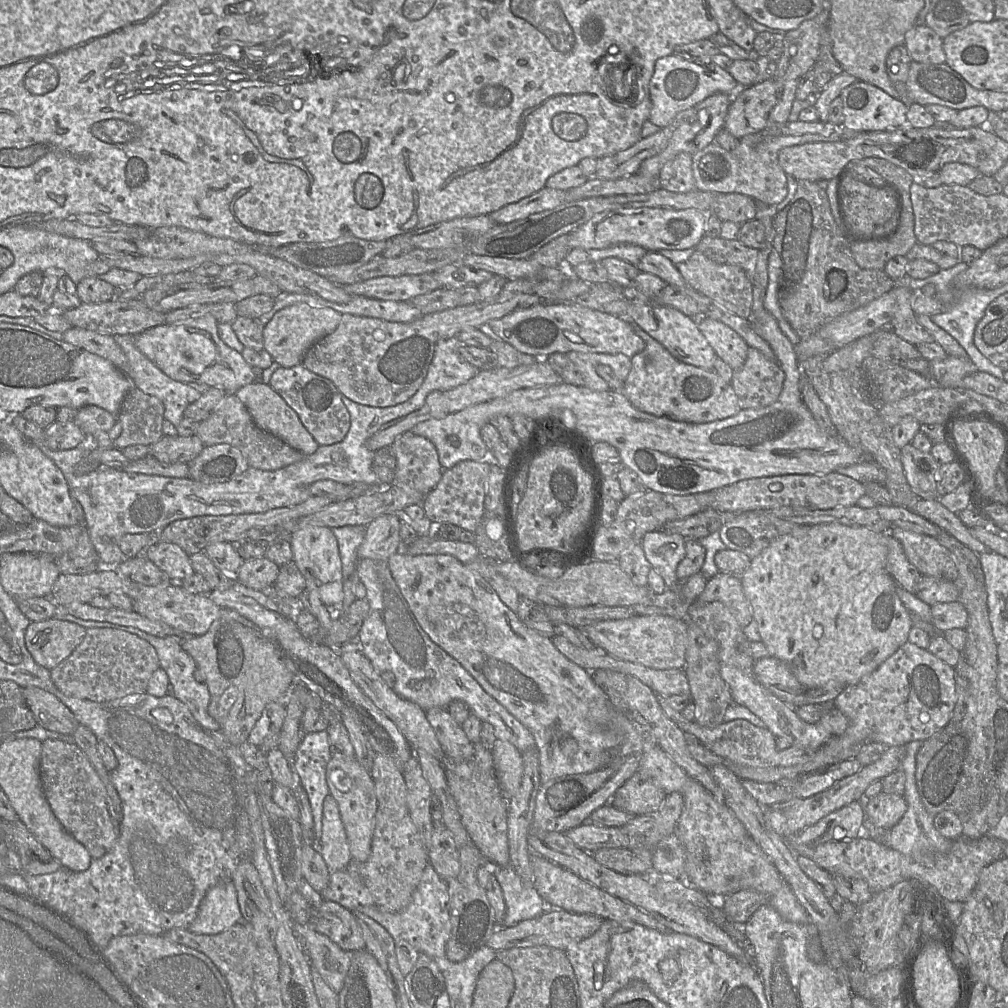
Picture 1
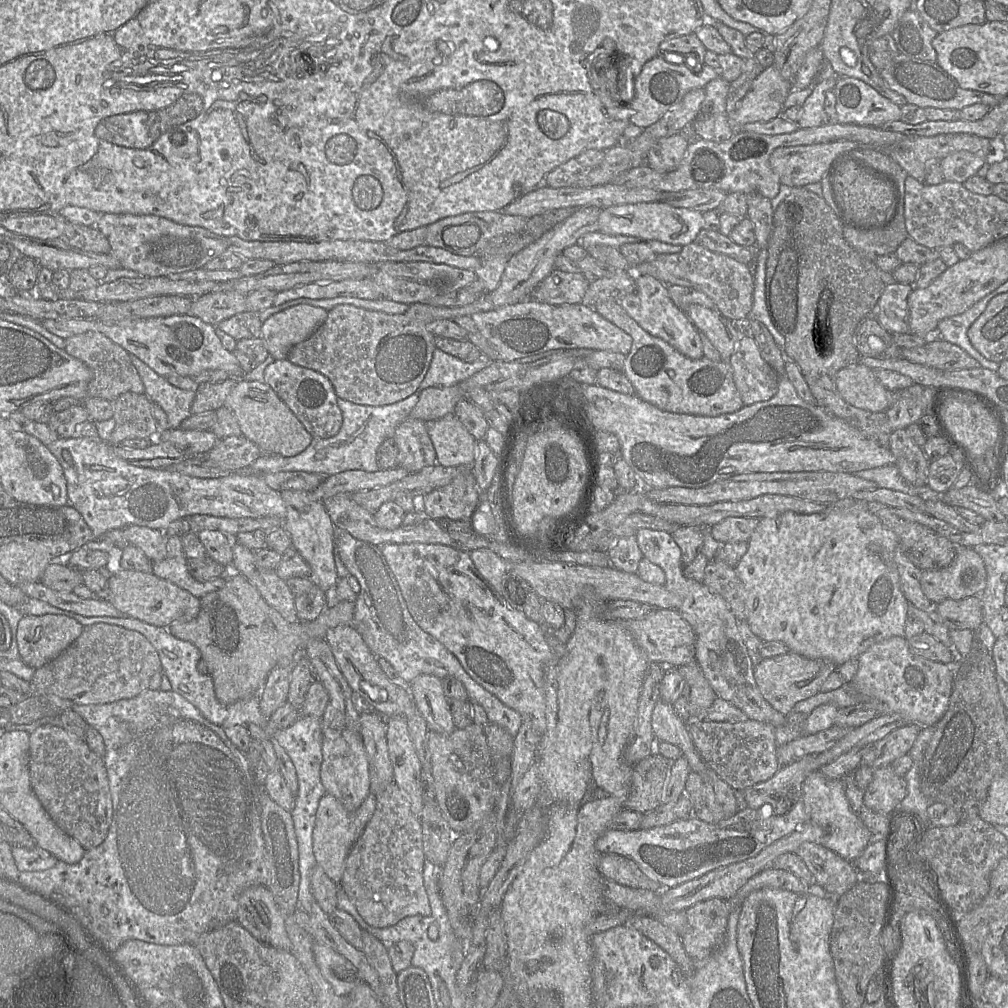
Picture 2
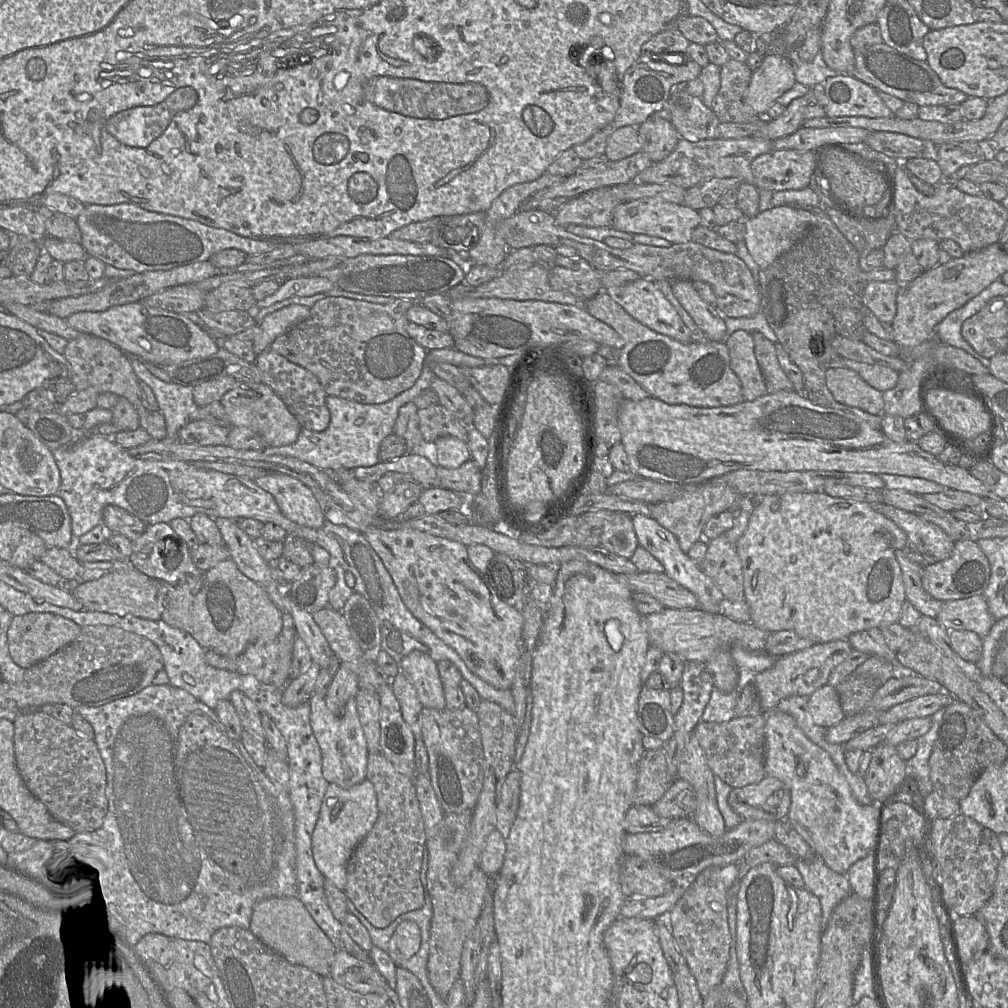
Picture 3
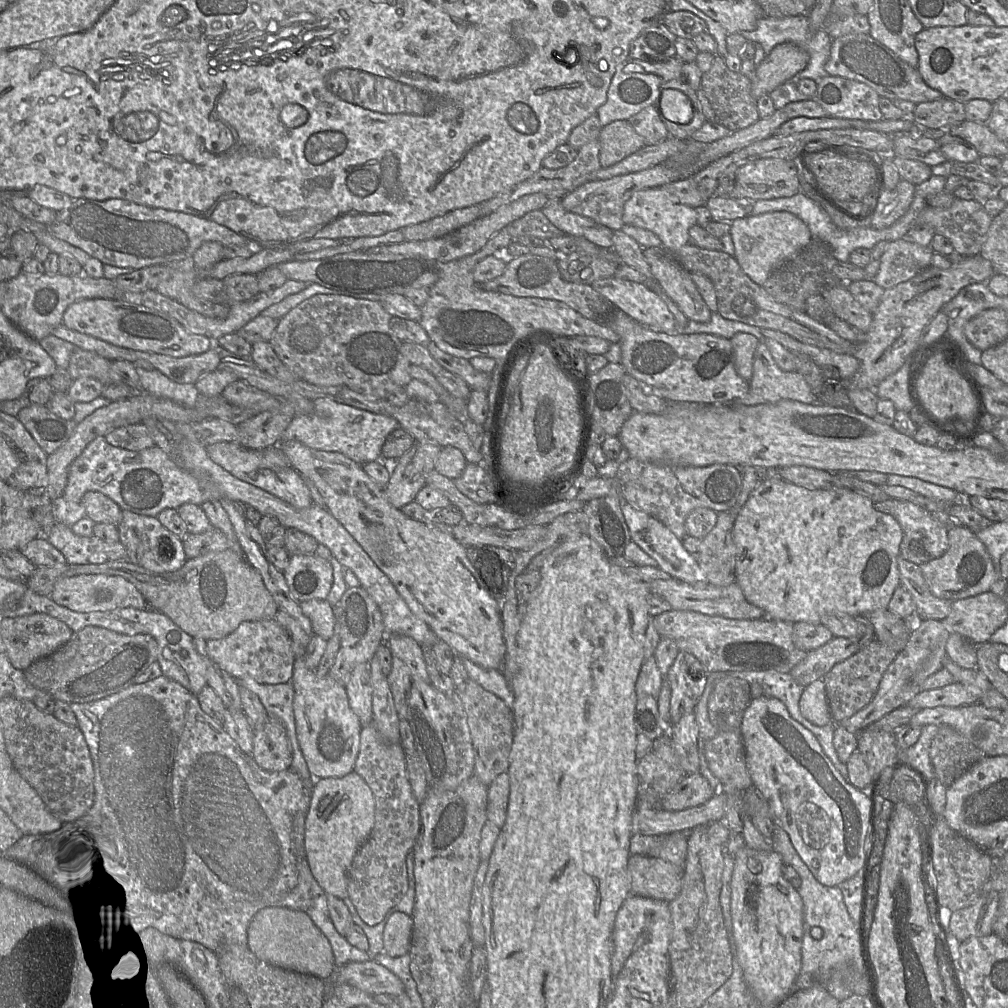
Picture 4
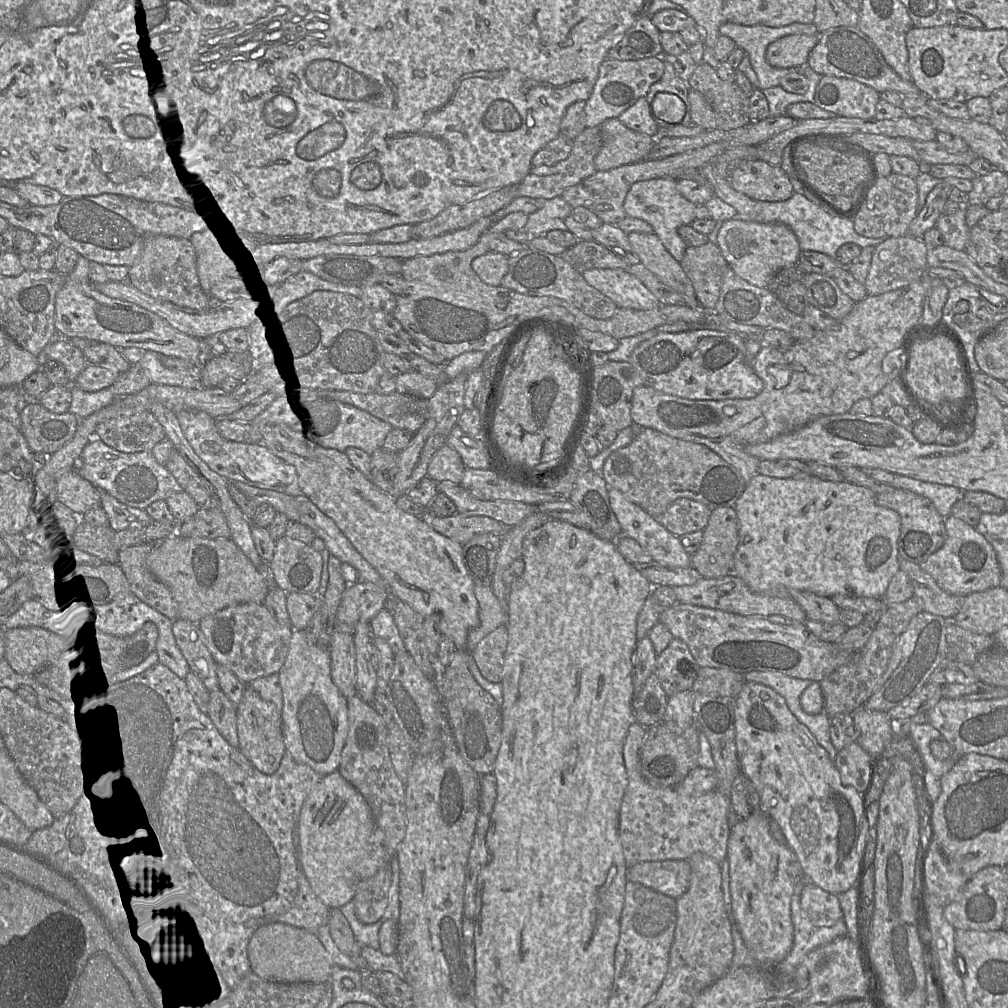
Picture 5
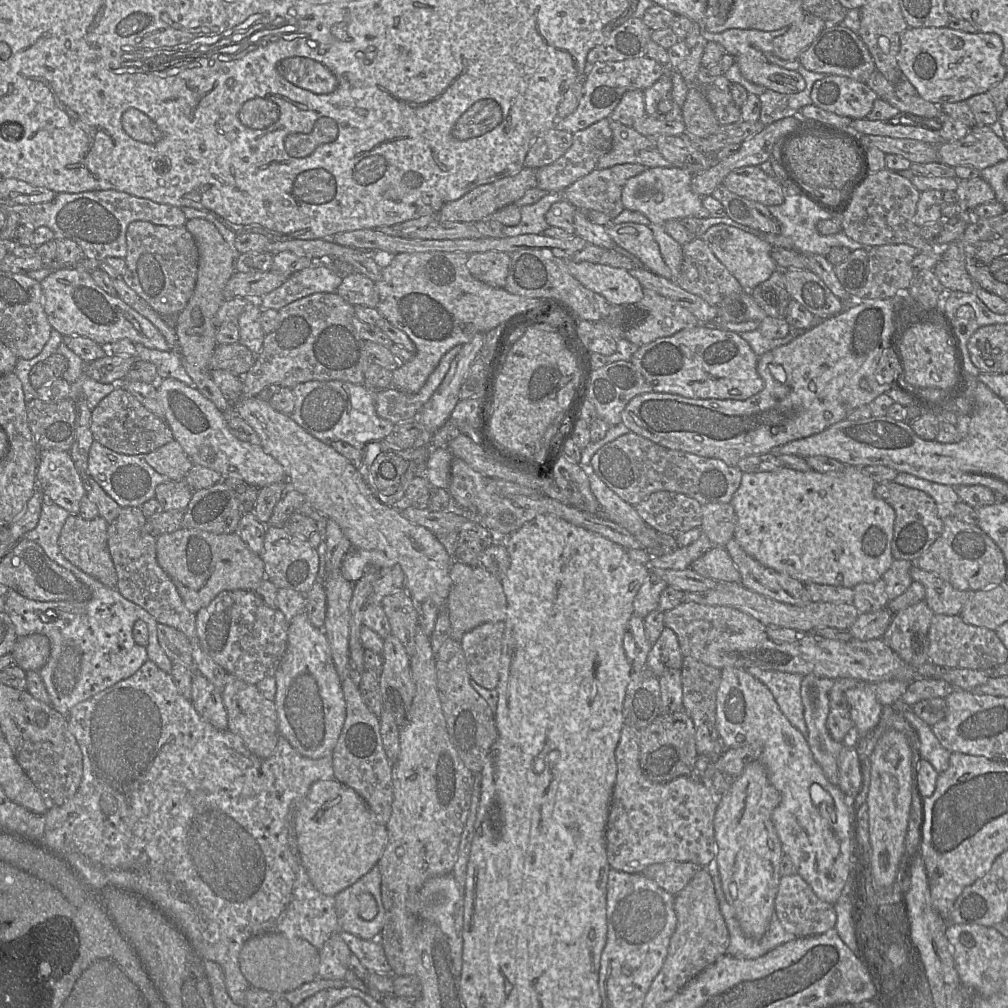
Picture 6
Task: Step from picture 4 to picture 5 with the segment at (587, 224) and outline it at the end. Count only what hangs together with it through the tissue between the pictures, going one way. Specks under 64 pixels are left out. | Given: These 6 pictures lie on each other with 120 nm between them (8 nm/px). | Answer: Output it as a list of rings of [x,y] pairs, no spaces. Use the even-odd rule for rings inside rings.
[[[561,196],[545,200],[542,207],[528,215],[523,230],[530,237],[545,235],[551,230],[568,230],[565,219],[572,210]]]

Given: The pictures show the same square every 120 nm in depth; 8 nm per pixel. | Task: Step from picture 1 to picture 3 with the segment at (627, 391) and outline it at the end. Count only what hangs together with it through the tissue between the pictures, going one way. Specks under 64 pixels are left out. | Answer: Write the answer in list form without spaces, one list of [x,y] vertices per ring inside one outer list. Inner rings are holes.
[[[605,291],[587,301],[586,310],[611,326],[624,340],[618,365],[640,384],[651,397],[667,404],[713,408],[744,401],[739,378],[730,367],[724,341],[682,343],[660,334],[637,321]]]

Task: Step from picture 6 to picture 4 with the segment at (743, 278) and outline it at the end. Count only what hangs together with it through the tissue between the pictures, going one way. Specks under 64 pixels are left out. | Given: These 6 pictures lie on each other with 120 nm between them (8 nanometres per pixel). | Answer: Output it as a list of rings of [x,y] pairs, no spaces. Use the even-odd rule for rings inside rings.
[[[786,211],[735,219],[731,222],[729,234],[734,245],[734,258],[742,271],[760,286],[776,269],[794,259],[812,240],[807,225]]]

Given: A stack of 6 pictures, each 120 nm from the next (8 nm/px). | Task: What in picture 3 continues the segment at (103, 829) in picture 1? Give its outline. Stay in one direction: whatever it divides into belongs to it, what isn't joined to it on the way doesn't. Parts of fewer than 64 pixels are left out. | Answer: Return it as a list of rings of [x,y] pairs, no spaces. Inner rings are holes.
[[[40,710],[19,713],[12,722],[16,765],[32,794],[77,834],[98,830],[108,812],[108,799],[106,768],[96,743]]]

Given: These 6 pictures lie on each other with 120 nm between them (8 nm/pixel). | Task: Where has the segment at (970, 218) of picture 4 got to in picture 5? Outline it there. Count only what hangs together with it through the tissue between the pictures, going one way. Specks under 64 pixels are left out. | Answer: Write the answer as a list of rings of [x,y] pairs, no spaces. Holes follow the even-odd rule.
[[[960,204],[960,208],[951,215],[942,214],[935,227],[941,232],[944,245],[965,251],[970,237],[970,228],[966,224],[967,204]]]

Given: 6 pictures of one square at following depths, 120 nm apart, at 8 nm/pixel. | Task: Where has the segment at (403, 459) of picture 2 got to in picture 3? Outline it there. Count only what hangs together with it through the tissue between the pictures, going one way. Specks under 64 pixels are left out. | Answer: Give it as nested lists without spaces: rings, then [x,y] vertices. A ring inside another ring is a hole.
[[[413,401],[403,405],[399,409],[393,433],[403,439],[407,453],[427,457],[429,444],[424,440],[420,431],[417,411],[418,408]]]

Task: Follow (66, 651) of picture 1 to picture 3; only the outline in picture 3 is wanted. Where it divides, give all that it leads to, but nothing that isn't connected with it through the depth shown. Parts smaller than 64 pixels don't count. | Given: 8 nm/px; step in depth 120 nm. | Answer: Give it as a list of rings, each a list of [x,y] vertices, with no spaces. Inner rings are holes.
[[[53,613],[14,616],[7,631],[9,654],[18,666],[27,670],[71,643],[78,637],[81,628],[74,621]]]

